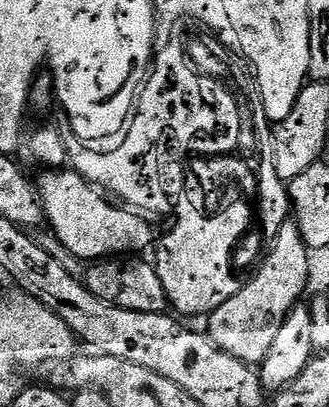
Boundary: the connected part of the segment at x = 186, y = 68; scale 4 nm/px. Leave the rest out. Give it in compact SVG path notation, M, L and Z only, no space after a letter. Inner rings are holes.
M183 52L178 55L178 113L182 113L182 121L186 121L182 129L194 129L194 133L190 133L190 141L178 141L178 137L174 137L174 141L146 141L146 96L139 92L136 97L136 114L131 116L128 128L115 149L97 153L94 147L78 147L82 149L67 148L64 153L73 172L99 190L107 194L115 193L110 195L119 202L147 214L175 217L170 234L163 241L161 238L157 242L156 268L160 283L164 283L169 308L175 314L183 313L178 314L183 318L205 318L242 290L243 282L237 281L230 270L230 256L238 240L245 235L246 229L253 227L257 217L262 217L262 229L266 237L272 239L292 213L287 186L276 175L272 123L264 115L262 96L253 89L230 84L234 83L227 83L221 76L201 73L194 66L193 59Z

